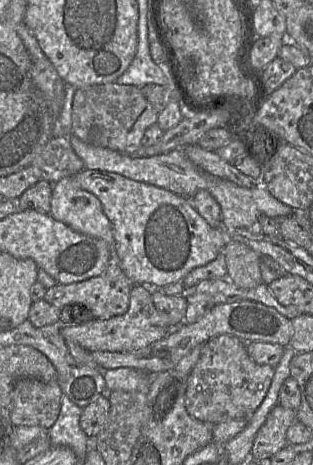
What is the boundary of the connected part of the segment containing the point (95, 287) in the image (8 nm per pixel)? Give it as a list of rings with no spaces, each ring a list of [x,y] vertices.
[[[111,263],[99,276],[70,284],[56,284],[48,288],[44,300],[60,309],[66,305],[78,304],[86,307],[94,319],[108,319],[124,314],[129,307],[132,283],[117,263]]]

